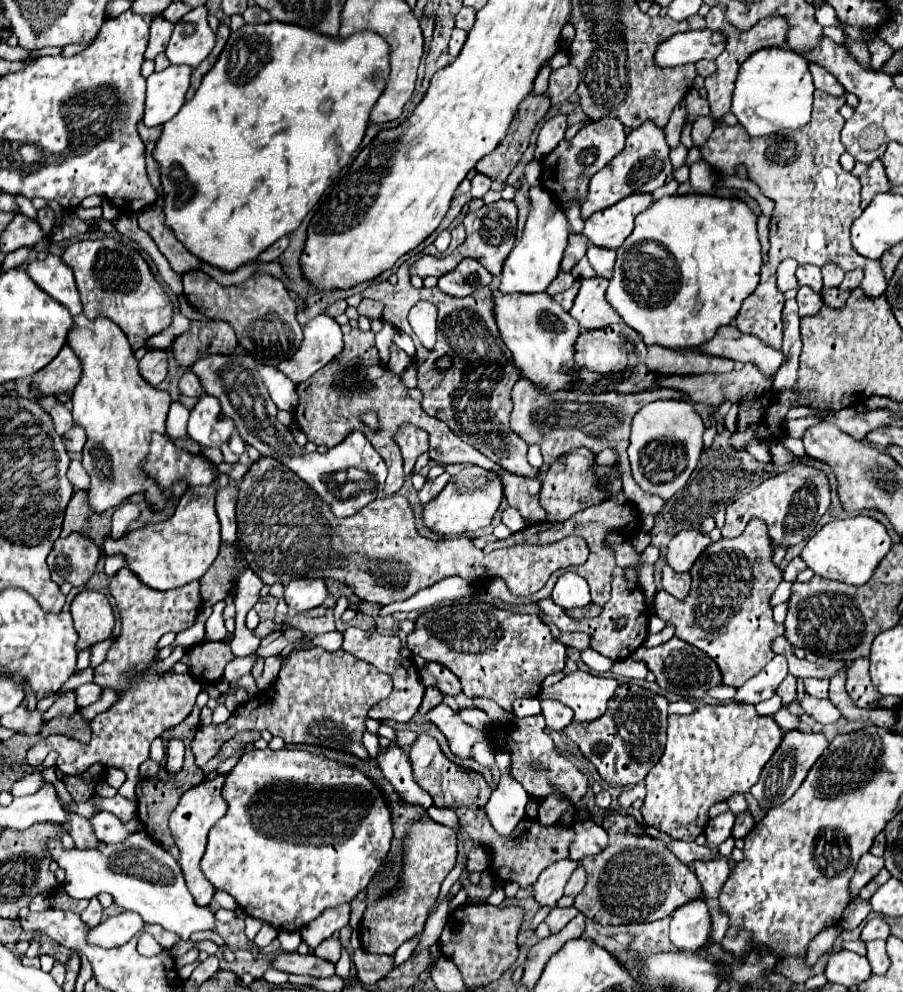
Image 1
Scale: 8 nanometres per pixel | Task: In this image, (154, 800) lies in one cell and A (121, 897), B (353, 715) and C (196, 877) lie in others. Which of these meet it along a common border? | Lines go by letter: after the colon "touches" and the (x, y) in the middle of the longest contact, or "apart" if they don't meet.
A: touches (153, 838)
B: touches (194, 755)
C: touches (175, 808)

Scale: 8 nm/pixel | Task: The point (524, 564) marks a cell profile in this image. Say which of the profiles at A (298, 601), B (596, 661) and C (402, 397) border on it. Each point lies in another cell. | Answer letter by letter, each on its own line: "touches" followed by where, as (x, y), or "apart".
A: touches (305, 578)
B: apart
C: touches (389, 494)

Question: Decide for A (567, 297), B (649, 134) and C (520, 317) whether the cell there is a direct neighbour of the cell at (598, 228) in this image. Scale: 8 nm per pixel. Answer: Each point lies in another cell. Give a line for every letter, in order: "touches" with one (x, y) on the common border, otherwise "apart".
A: apart
B: touches (617, 202)
C: apart

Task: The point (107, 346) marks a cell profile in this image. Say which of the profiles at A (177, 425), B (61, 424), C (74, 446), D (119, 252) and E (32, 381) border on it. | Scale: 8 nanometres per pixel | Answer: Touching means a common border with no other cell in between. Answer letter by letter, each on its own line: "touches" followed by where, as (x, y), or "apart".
A: touches (166, 417)
B: touches (72, 418)
C: touches (85, 437)
D: touches (115, 323)
E: touches (81, 365)

